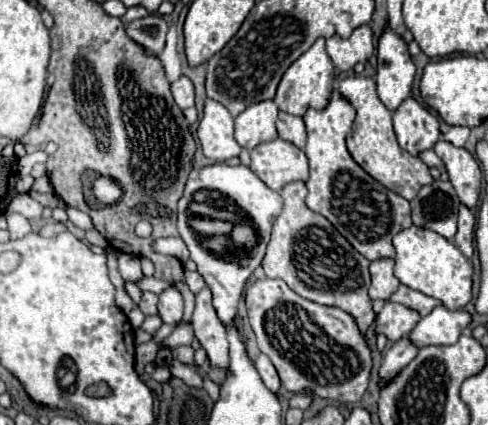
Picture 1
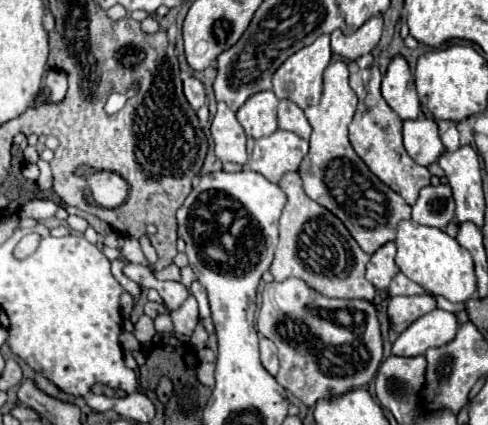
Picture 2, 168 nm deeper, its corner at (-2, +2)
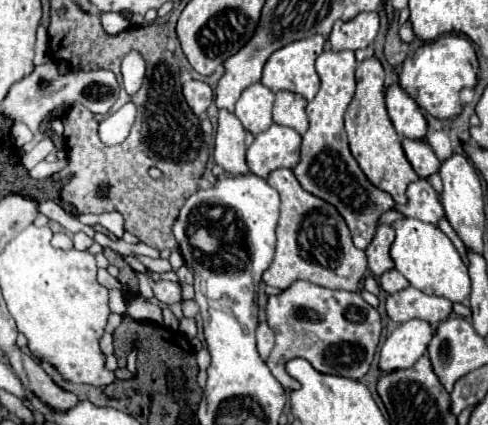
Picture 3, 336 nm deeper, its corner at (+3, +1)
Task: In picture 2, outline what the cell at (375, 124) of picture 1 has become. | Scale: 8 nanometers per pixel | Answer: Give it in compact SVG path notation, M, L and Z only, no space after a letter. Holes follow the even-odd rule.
M376 66L366 70L354 70L350 74L350 86L358 96L358 108L350 122L350 144L354 152L366 162L366 166L394 192L398 192L408 204L414 204L420 188L430 184L430 172L426 166L416 164L402 146L402 120L386 104L380 94L380 70Z

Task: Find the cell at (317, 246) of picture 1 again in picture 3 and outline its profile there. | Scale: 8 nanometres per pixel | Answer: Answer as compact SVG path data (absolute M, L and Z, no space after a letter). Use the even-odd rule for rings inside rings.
M275 169L267 177L267 183L279 191L281 195L281 217L277 223L277 251L271 267L263 273L263 281L271 287L287 289L291 283L303 279L327 289L343 289L343 291L357 291L361 279L367 271L367 257L365 251L357 249L351 241L351 233L347 229L345 219L339 215L339 211L305 191L293 169ZM323 227L333 227L339 241L339 253L337 245L327 245L323 239Z

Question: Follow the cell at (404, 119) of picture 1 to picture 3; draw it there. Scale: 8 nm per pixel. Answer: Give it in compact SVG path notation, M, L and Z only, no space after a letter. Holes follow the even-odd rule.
M403 139L403 151L409 159L409 163L413 165L415 173L421 179L427 179L429 175L437 173L441 167L441 161L437 159L437 155L433 153L433 149L429 147L427 141L413 141L413 139Z

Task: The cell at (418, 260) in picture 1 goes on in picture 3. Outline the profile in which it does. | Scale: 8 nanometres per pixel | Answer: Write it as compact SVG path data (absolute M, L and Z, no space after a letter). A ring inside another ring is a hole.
M403 217L393 223L393 229L395 229L395 241L391 245L391 259L395 263L395 269L409 281L409 285L427 295L445 297L453 303L463 301L469 295L471 281L467 265L463 263L451 239L437 225Z

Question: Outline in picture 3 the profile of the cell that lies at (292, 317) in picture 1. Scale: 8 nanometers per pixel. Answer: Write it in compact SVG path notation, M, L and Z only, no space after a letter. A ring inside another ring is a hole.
M297 281L281 295L269 297L267 323L275 333L275 347L267 365L285 389L299 389L299 383L283 367L293 357L307 359L321 373L361 379L369 371L381 337L381 317L359 293L333 291L309 281Z

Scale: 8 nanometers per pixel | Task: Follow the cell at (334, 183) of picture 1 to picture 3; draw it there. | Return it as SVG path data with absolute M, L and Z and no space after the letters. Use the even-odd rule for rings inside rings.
M327 49L317 57L315 67L321 79L321 89L315 95L315 99L309 101L307 105L309 129L303 135L303 143L301 143L301 163L293 171L303 189L307 189L309 193L321 199L327 197L327 201L337 207L337 211L345 217L351 229L355 247L365 249L375 235L379 215L389 211L395 203L389 193L369 183L369 179L359 169L347 145L343 115L355 93L355 67L357 67L355 53Z

